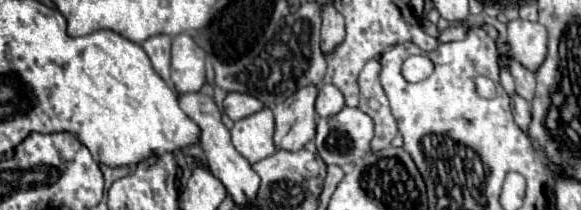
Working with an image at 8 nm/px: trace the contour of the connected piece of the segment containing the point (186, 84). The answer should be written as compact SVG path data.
M190 34L172 38L172 82L180 94L198 92L206 80L204 76L206 52L194 42Z

